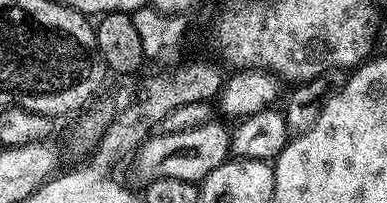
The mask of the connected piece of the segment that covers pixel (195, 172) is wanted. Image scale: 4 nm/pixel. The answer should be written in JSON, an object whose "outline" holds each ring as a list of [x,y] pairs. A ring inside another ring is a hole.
{"outline":[[[210,120],[185,132],[158,133],[148,137],[137,152],[139,174],[143,180],[172,178],[192,184],[202,183],[209,172],[213,172],[213,168],[221,168],[221,164],[232,157],[231,136],[230,129],[226,130],[221,123]]]}

